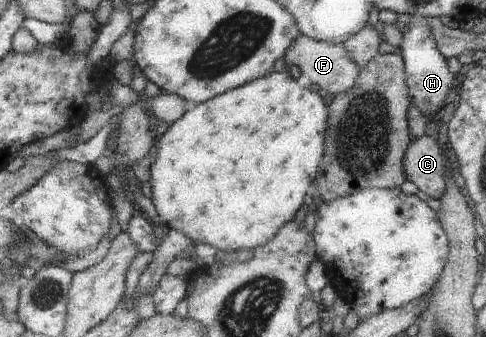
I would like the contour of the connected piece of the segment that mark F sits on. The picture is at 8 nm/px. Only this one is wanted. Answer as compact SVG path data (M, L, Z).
M303 32L298 40L285 54L288 69L296 72L305 82L313 87L323 88L332 94L339 95L358 85L359 76L362 74L361 66L351 58L351 52L345 43L331 43L319 41Z

